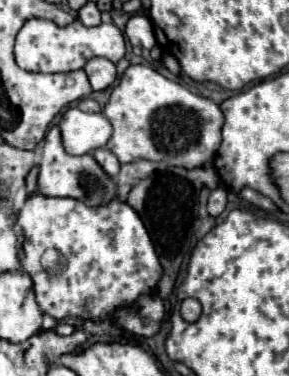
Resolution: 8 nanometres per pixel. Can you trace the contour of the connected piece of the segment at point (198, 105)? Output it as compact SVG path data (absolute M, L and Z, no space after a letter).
M129 66L103 110L113 124L113 136L107 148L121 164L145 158L183 168L199 168L213 160L221 142L221 108L213 100L197 96L179 82L165 78L151 66Z

